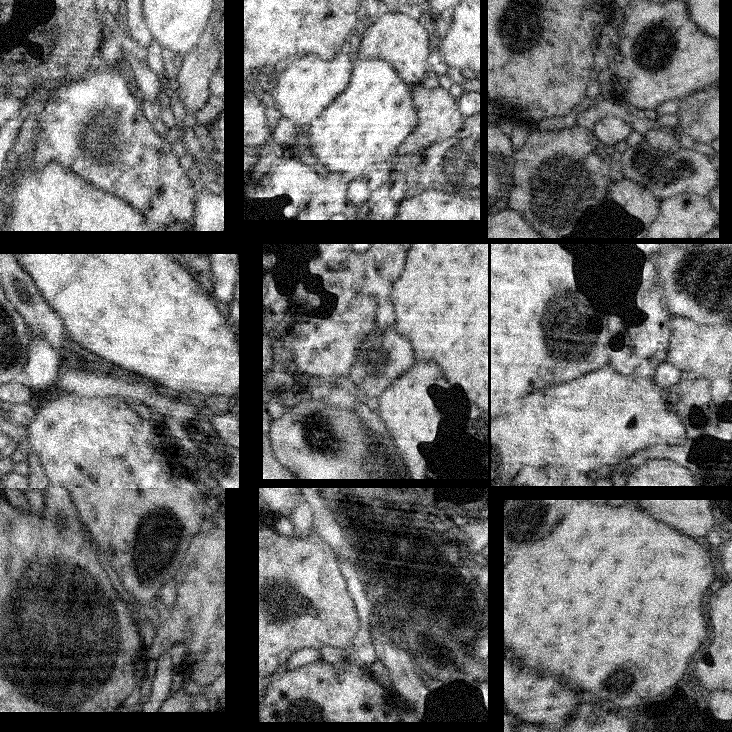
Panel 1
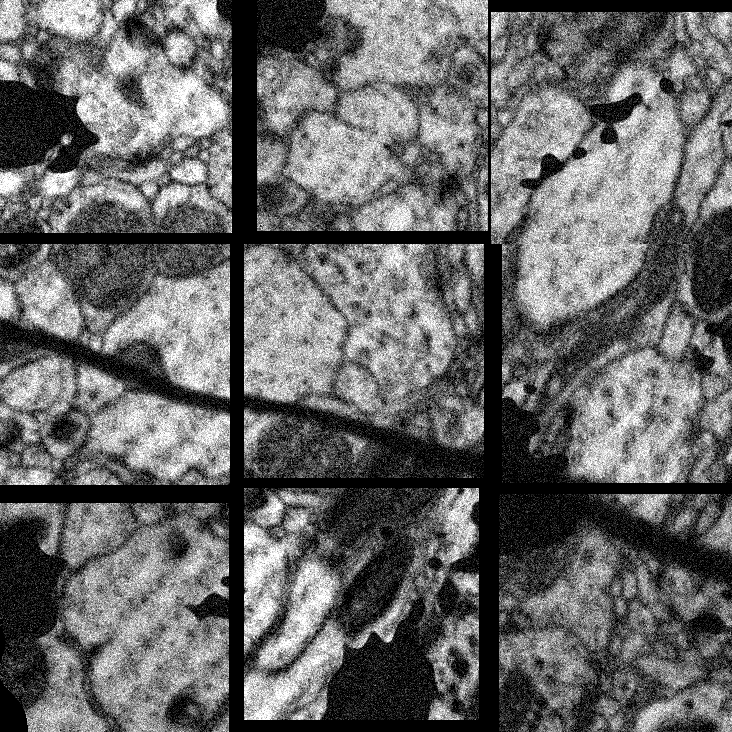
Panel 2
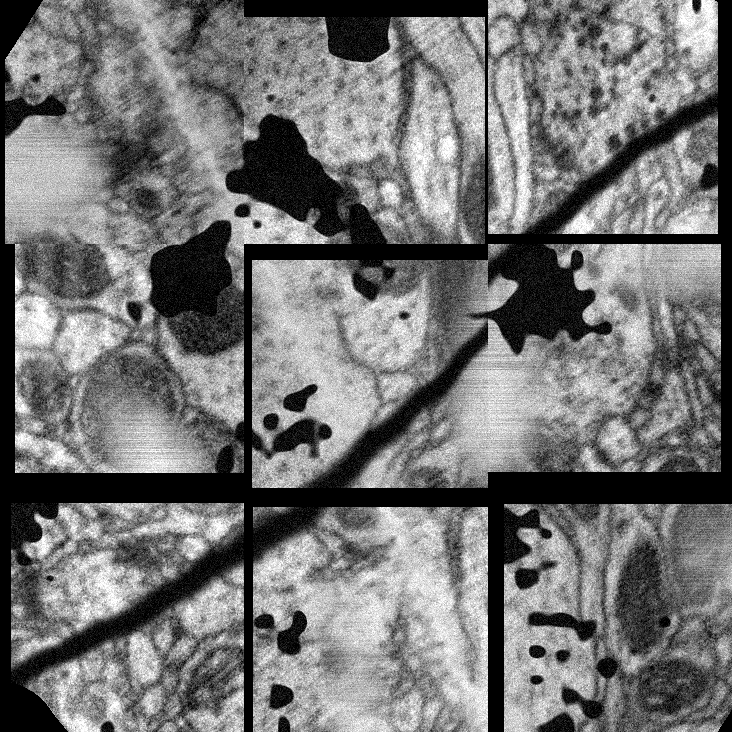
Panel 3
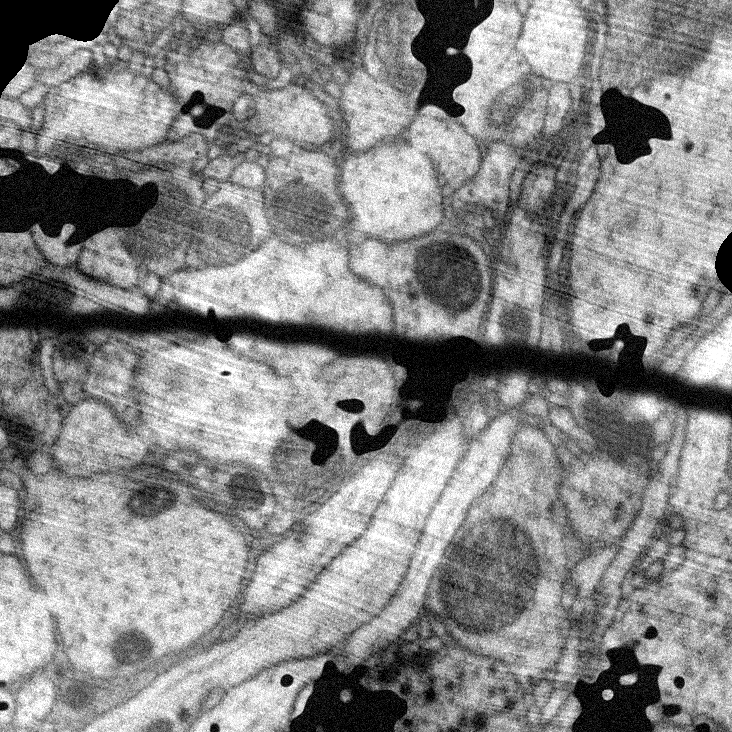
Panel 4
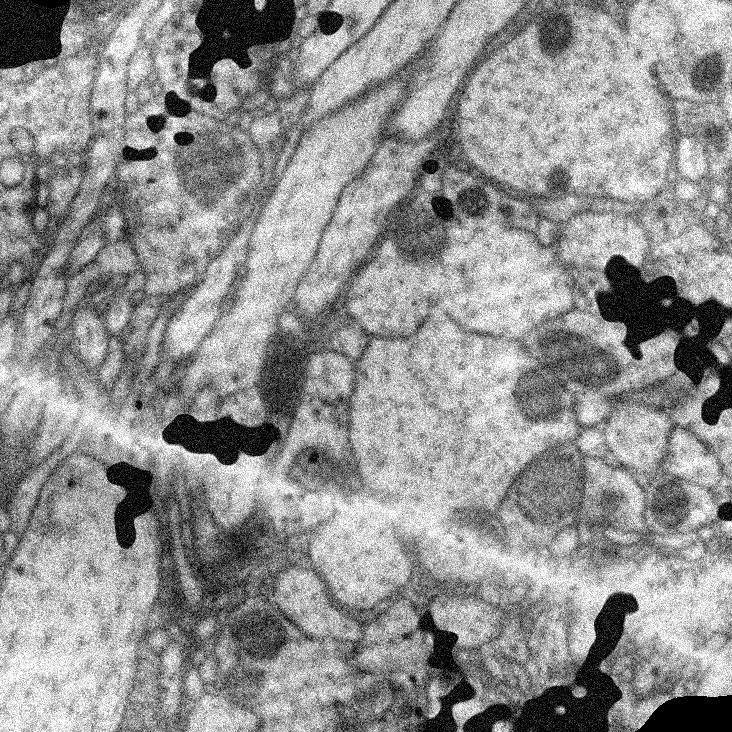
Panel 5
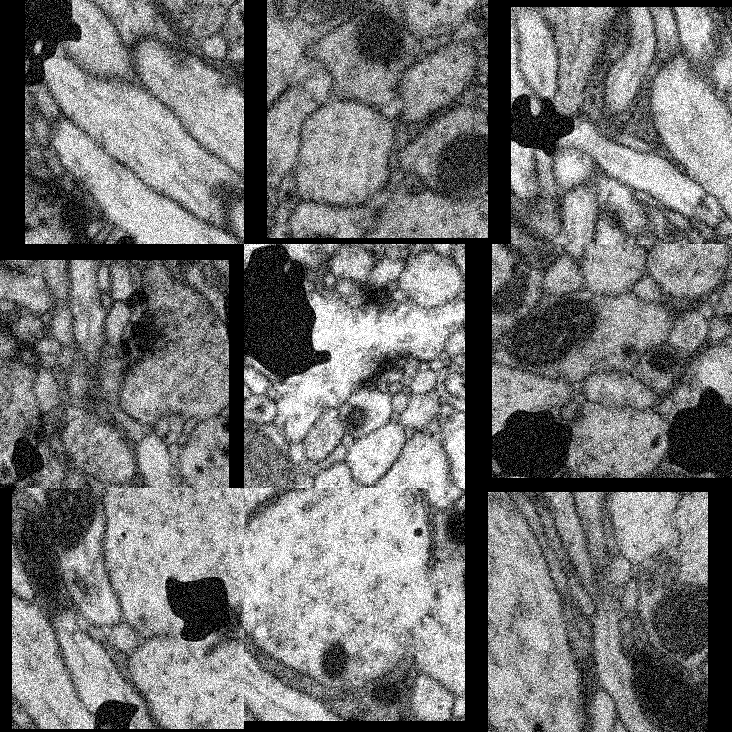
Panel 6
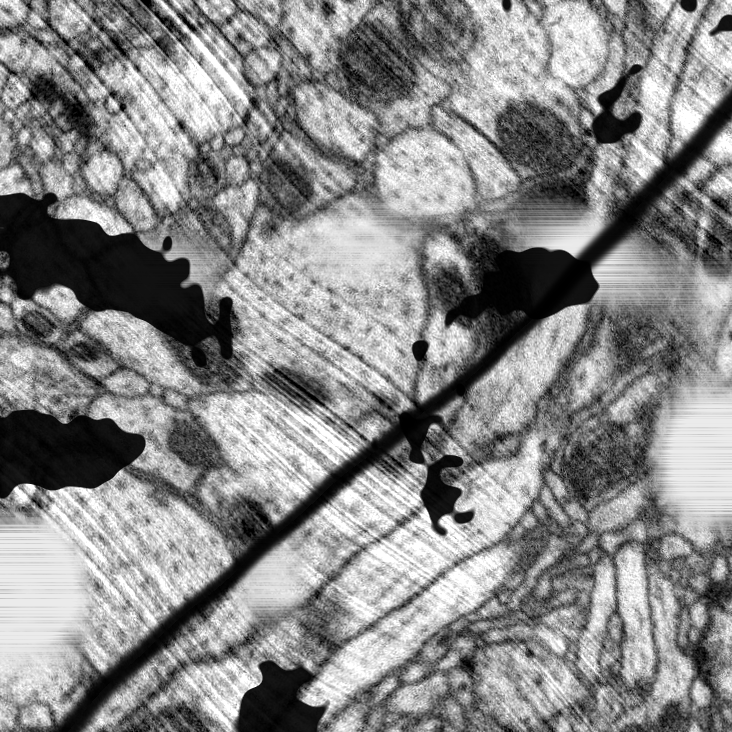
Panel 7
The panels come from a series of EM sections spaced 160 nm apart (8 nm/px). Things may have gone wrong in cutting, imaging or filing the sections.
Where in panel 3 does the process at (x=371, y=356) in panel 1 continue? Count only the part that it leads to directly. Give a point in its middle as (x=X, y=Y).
(x=391, y=386)

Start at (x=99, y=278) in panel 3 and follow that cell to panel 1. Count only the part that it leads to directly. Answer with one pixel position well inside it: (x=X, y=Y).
(x=718, y=282)

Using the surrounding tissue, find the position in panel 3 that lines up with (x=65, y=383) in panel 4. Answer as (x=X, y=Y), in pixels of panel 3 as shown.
(x=168, y=183)

